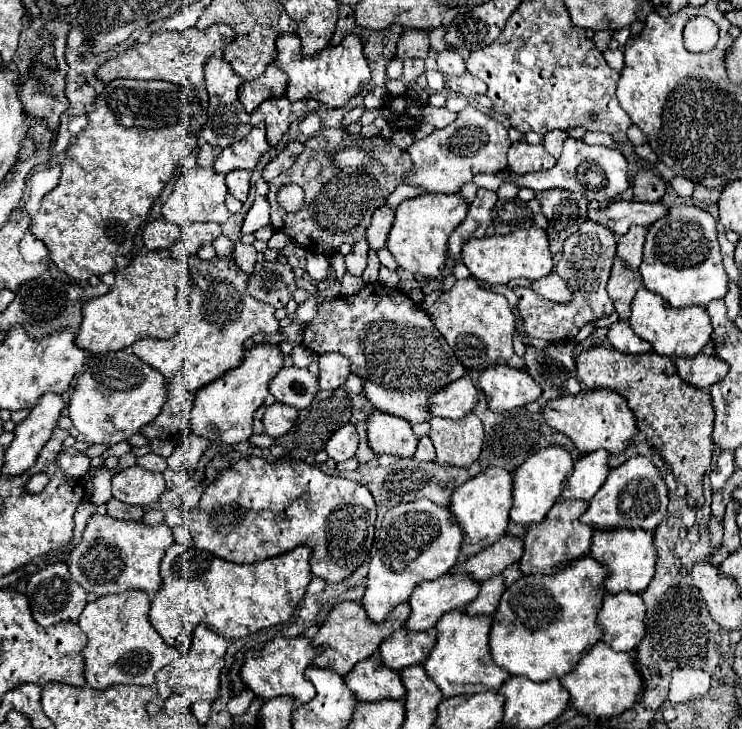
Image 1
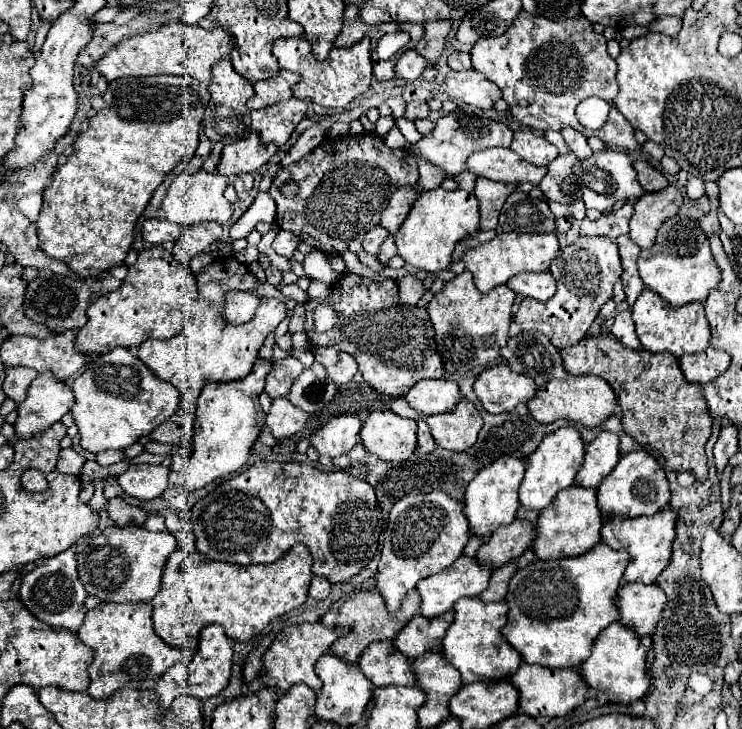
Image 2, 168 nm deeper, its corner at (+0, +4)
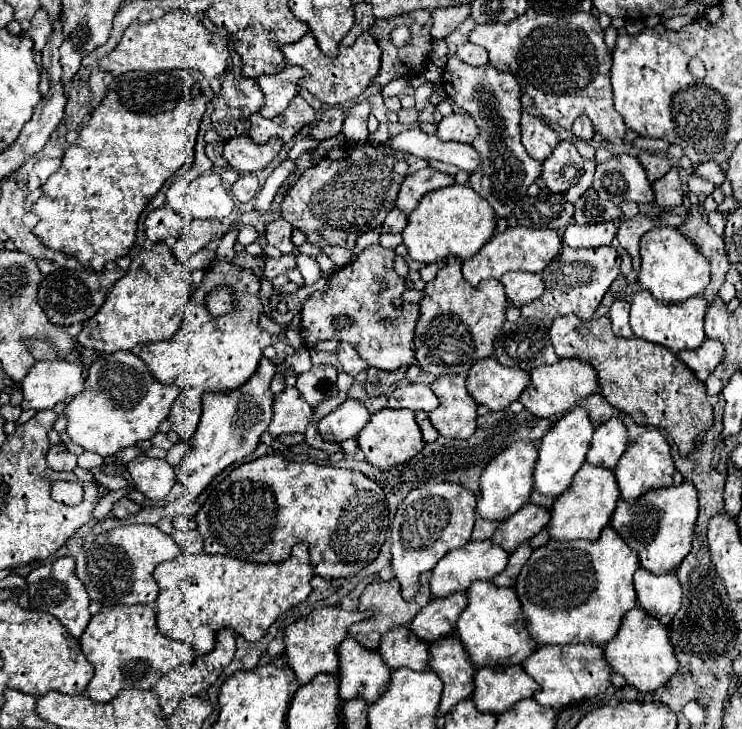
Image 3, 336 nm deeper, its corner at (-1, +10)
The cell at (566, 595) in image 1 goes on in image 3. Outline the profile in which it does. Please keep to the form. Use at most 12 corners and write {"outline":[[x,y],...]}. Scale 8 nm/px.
{"outline":[[548,541],[516,579],[538,645],[604,645],[636,607],[636,551]]}

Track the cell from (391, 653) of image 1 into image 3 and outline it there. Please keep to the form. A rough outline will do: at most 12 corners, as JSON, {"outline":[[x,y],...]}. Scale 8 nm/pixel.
{"outline":[[466,593],[432,599],[410,623],[424,643],[448,637]]}

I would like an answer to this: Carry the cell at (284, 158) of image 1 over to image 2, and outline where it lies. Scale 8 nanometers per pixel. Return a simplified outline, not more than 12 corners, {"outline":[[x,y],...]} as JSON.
{"outline":[[313,125],[281,159],[281,167],[303,159],[325,139],[325,127]]}

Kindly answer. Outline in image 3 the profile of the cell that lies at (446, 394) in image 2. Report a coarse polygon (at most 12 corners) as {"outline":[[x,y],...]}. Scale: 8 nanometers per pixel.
{"outline":[[424,383],[398,387],[388,397],[392,409],[432,411],[438,397]]}

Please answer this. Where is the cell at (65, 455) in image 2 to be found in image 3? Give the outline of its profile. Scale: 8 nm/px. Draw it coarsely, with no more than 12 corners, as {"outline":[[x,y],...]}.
{"outline":[[62,443],[46,459],[54,471],[74,471],[76,455]]}

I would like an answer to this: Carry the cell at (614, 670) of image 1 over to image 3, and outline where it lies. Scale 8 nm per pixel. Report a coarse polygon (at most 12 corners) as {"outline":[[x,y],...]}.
{"outline":[[640,607],[600,645],[610,669],[640,693],[678,669],[668,629]]}

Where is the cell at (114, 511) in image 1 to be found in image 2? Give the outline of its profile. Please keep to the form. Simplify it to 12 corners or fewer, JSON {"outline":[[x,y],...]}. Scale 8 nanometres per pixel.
{"outline":[[121,497],[107,501],[115,525],[143,525],[147,513]]}

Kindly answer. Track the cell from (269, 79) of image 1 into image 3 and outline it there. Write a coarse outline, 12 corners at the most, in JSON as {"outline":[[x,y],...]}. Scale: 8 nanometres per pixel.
{"outline":[[286,65],[258,77],[264,93],[260,113],[280,115],[296,95],[304,69]]}

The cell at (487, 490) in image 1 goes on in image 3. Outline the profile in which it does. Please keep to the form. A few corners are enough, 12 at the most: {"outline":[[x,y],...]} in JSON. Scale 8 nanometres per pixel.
{"outline":[[516,443],[480,473],[476,513],[504,521],[528,503],[538,449]]}

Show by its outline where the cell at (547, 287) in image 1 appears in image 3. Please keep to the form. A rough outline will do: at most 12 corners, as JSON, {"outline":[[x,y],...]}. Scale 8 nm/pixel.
{"outline":[[510,271],[500,279],[522,307],[544,293],[542,273]]}

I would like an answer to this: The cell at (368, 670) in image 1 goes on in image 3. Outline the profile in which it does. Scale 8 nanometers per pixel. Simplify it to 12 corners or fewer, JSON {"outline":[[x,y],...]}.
{"outline":[[408,627],[384,633],[378,653],[390,669],[428,667],[428,645]]}

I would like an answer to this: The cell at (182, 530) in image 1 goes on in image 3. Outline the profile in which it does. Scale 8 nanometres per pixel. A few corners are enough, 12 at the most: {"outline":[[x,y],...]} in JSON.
{"outline":[[174,529],[172,537],[186,553],[202,553],[198,531]]}

